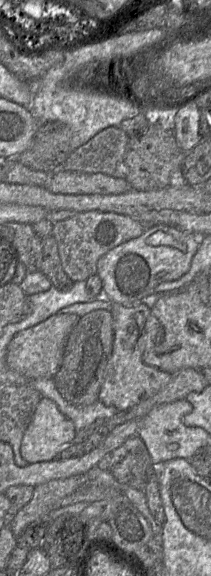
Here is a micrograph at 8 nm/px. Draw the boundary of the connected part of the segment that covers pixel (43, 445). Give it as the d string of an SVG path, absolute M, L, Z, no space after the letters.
M42 397L24 433L20 452L29 464L51 461L56 459L58 452L63 447L74 442L75 437L76 428L73 421L59 410L53 400Z

